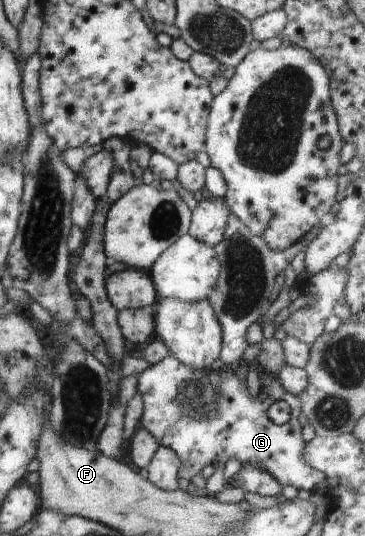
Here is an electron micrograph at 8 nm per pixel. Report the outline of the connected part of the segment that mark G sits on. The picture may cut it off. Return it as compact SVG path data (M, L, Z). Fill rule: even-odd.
M171 354L165 356L157 364L152 364L137 376L137 392L141 394L143 402L143 414L141 426L153 435L160 446L169 447L182 460L177 474L179 478L191 480L205 468L212 465L216 468L224 468L231 458L236 458L241 466L251 463L267 470L269 476L273 476L282 487L295 486L295 488L309 490L317 488L326 479L323 472L311 468L303 460L304 441L301 437L302 427L299 425L299 413L302 412L302 402L299 395L287 392L276 374L268 372L260 374L262 386L268 391L265 400L257 400L247 390L247 384L237 377L227 367L215 366L212 369L193 370L185 364L181 364ZM285 401L291 408L290 420L282 425L274 424L267 415L267 410L273 402Z

